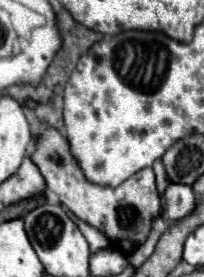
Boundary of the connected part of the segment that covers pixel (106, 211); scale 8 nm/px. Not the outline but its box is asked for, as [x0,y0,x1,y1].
[31,130,163,248]

